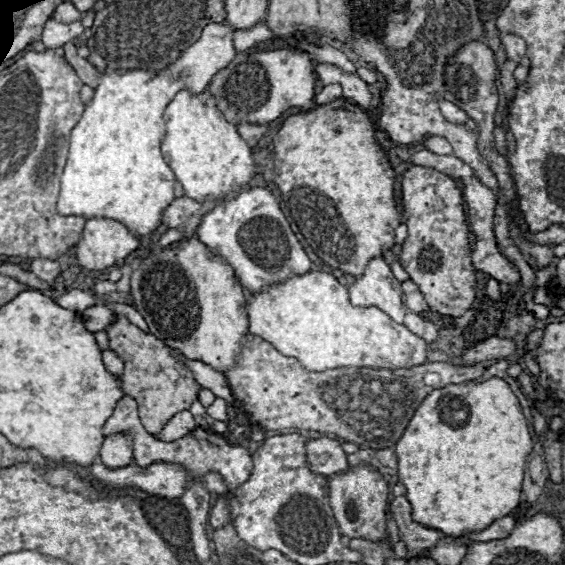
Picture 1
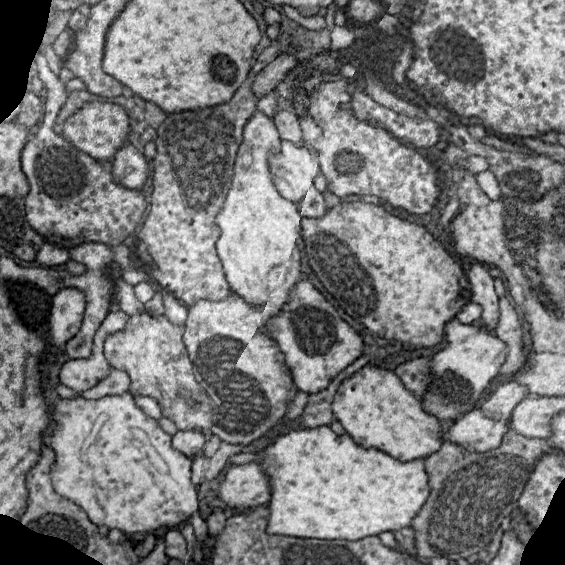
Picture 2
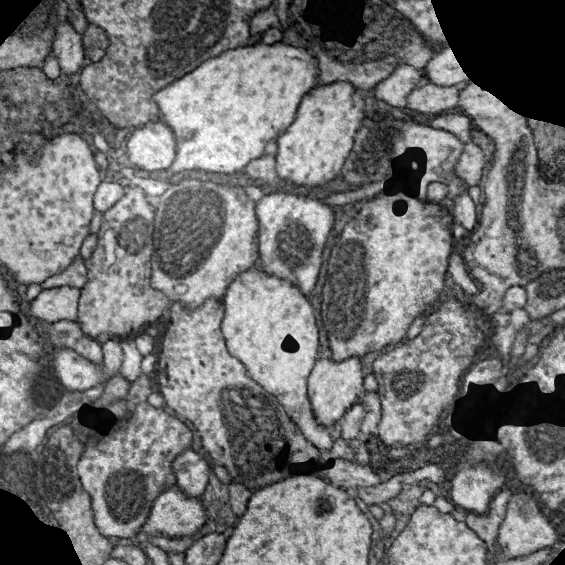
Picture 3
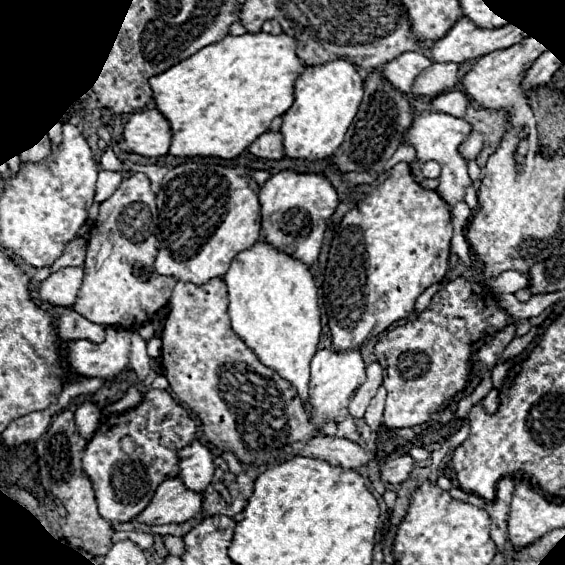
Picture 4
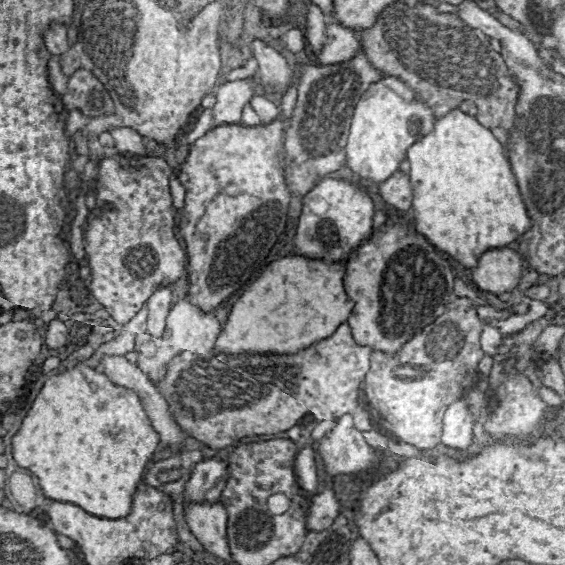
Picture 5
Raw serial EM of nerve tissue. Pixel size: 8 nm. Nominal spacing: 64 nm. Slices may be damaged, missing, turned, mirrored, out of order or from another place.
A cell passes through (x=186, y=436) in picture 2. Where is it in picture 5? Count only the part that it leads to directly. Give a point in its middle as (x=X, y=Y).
(x=490, y=339)

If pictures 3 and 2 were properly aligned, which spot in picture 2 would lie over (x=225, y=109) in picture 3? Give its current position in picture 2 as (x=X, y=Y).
(x=321, y=487)

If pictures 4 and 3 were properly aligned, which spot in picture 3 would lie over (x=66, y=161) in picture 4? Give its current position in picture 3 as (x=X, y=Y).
(x=65, y=174)

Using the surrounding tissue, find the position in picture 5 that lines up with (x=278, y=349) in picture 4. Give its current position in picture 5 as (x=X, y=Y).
(x=253, y=340)

